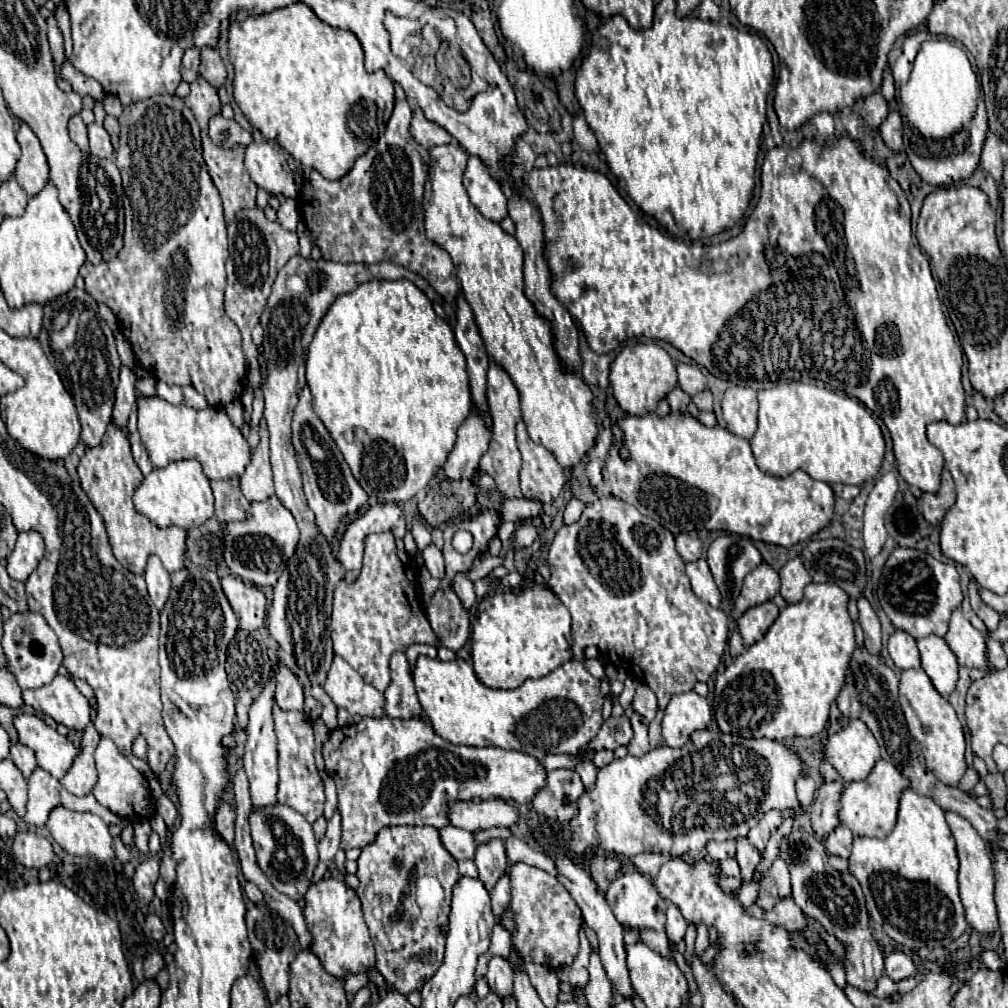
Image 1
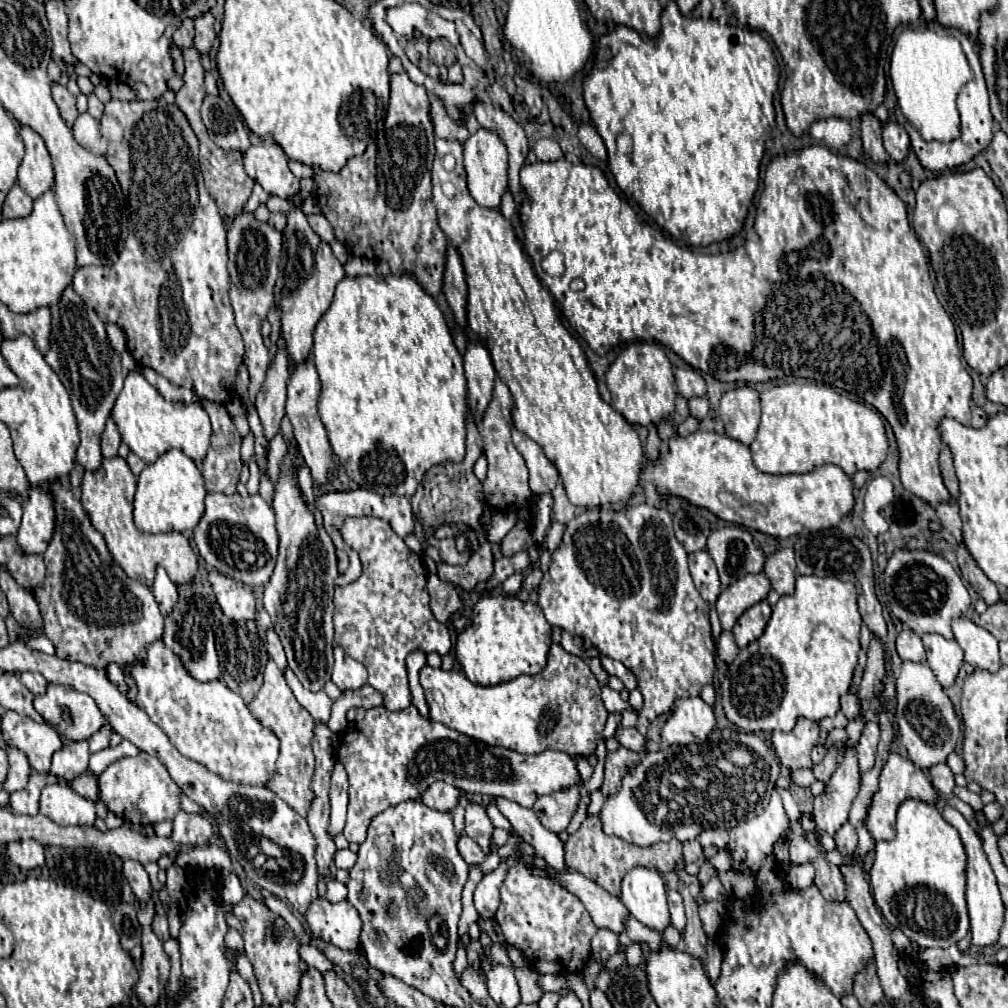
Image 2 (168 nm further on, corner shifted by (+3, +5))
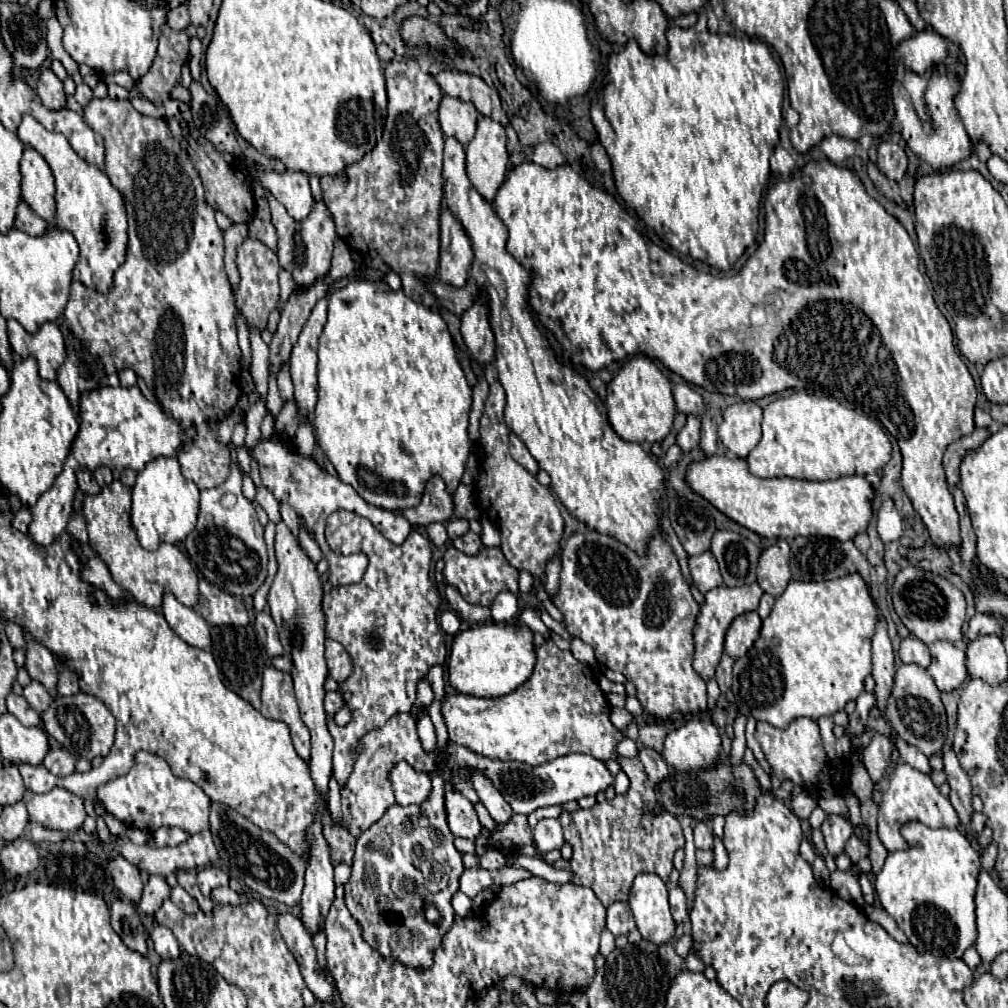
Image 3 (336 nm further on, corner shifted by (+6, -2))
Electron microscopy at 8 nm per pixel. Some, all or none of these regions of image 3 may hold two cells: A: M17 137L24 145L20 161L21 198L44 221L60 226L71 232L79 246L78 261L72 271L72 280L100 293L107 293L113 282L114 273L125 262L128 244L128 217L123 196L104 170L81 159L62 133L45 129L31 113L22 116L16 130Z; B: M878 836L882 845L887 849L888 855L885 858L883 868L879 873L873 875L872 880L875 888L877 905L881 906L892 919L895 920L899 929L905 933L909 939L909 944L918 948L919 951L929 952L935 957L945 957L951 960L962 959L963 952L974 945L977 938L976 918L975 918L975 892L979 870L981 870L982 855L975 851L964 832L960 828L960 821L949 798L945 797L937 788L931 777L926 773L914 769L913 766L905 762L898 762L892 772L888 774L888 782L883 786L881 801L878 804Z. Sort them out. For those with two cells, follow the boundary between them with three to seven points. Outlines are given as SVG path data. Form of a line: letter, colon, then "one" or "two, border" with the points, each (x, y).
A: two, border (24, 146), (31, 146), (44, 159), (53, 175), (55, 185), (53, 194), (53, 222)
B: two, border (959, 828), (932, 828), (918, 820), (909, 820), (899, 828), (905, 847), (888, 852)

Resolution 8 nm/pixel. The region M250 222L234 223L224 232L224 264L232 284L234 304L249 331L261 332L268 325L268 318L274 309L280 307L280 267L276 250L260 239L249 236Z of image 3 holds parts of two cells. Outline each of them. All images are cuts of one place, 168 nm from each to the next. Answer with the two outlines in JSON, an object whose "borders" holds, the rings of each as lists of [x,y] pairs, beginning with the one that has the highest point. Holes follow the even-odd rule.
{"borders":[[[[250,222],[234,223],[224,232],[224,264],[232,286],[238,285],[238,271],[234,266],[236,249],[249,236]]],[[[246,237],[237,246],[234,266],[238,271],[238,285],[232,288],[234,304],[249,331],[261,332],[268,325],[268,318],[274,309],[280,307],[279,273],[280,267],[276,250],[271,249],[260,239]]]]}

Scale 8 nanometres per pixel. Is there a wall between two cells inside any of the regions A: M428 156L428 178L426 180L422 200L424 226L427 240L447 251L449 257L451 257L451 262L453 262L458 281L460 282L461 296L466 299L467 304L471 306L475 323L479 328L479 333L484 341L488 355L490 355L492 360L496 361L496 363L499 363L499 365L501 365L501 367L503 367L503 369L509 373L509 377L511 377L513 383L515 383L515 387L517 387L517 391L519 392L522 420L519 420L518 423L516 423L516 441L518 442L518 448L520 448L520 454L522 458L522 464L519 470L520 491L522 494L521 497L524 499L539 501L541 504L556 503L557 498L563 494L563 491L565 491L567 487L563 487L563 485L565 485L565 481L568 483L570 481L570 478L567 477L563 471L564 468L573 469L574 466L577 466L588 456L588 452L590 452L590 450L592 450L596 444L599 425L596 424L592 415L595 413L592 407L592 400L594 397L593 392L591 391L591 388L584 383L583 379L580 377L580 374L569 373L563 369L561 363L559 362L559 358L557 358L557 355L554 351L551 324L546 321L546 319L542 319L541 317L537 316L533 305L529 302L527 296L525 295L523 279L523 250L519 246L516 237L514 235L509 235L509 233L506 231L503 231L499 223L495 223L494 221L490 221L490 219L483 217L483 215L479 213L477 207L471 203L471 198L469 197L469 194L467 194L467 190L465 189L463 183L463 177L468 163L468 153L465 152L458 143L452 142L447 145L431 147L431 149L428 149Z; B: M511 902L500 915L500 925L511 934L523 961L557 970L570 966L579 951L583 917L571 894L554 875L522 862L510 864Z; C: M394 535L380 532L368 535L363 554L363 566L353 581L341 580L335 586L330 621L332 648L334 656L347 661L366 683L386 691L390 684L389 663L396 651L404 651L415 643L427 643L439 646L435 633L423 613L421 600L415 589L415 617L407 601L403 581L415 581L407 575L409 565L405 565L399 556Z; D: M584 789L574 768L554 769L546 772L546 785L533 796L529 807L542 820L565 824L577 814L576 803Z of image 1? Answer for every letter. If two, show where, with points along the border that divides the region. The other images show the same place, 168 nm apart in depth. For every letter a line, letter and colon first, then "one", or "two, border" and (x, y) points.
A: two, border (522, 419), (528, 435), (535, 442), (544, 446), (563, 468)
B: two, border (509, 904), (511, 912), (515, 917), (515, 929), (511, 936)
C: one
D: one

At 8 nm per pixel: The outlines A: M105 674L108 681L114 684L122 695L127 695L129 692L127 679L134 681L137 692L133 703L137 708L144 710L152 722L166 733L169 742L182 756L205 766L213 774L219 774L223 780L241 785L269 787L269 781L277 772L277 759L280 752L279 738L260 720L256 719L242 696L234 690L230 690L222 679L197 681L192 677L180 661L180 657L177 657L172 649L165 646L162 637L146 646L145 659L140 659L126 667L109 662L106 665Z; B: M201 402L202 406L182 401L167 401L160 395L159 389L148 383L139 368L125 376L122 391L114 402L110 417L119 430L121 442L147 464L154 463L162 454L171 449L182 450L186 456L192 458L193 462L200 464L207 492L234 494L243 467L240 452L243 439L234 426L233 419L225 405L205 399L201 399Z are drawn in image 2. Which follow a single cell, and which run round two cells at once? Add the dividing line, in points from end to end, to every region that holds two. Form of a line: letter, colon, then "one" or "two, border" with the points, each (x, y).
A: one
B: two, border (202, 405), (209, 418), (212, 432), (209, 448), (200, 464)

